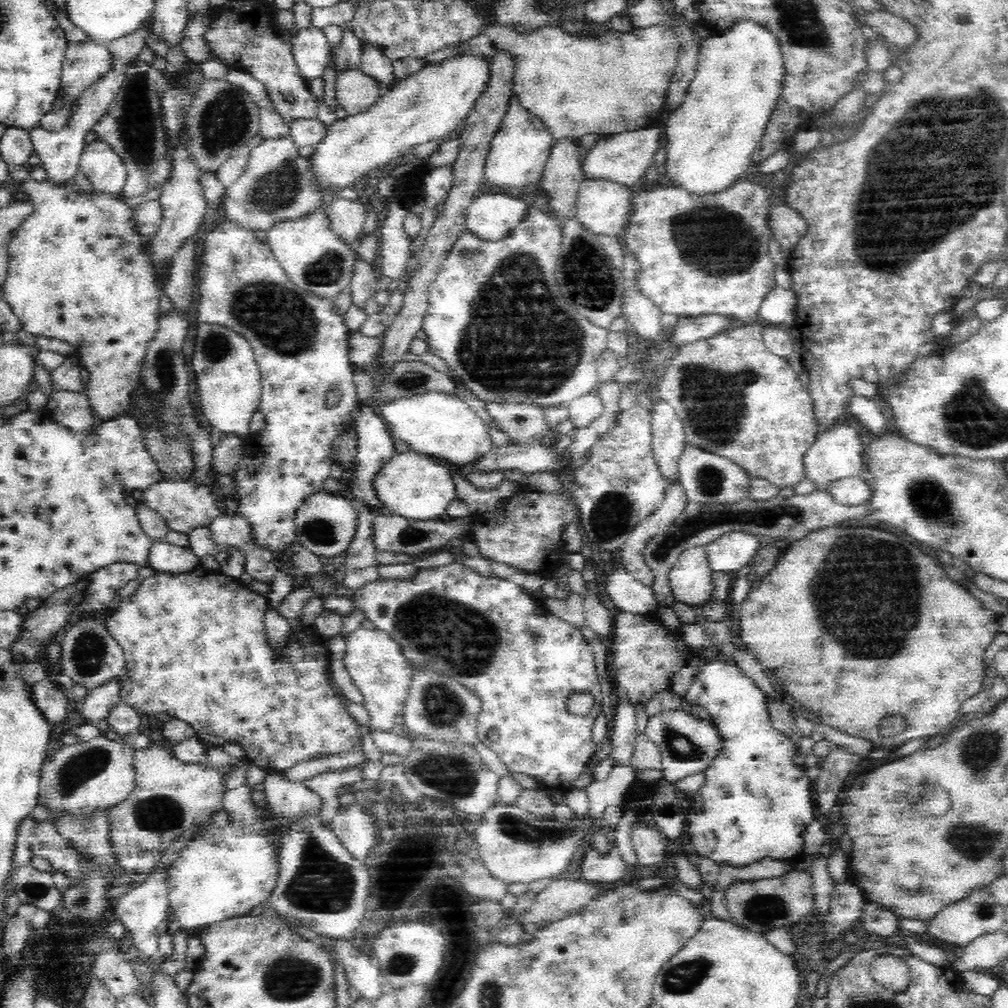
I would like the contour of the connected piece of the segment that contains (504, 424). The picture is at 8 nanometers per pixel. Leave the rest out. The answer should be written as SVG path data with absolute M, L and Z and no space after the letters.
M486 403L486 410L498 429L510 437L511 444L531 445L533 439L549 428L546 408L528 403Z

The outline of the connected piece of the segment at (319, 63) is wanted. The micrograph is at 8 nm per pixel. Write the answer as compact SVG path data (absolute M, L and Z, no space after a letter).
M302 28L292 33L290 49L296 69L306 82L322 77L330 62L330 48L321 28Z

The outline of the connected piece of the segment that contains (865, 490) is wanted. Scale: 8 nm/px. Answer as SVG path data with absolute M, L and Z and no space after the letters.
M862 475L850 476L836 480L827 490L838 504L858 506L871 500L869 484Z

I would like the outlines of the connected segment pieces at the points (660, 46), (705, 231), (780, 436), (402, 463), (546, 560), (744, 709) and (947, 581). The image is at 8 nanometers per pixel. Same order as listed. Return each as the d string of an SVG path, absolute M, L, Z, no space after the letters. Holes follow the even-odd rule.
M498 21L487 23L480 34L472 37L470 40L464 41L460 45L459 52L465 52L466 54L485 54L488 58L494 56L494 48L507 48L512 54L515 54L515 79L513 94L520 101L520 106L525 110L530 111L533 115L540 118L544 123L544 127L548 129L548 134L556 138L566 138L571 136L572 138L579 139L584 134L592 134L592 132L598 135L613 135L626 131L632 131L636 129L648 128L655 123L660 114L662 113L662 106L664 106L664 100L667 92L667 88L671 80L674 77L674 72L677 68L678 62L678 50L680 50L679 40L676 39L676 35L672 32L672 29L662 24L656 24L655 26L648 26L646 28L633 28L629 32L616 32L616 30L610 30L606 32L604 36L574 36L570 35L561 27L544 27L534 32L528 32L527 34L518 33L510 25L502 25Z
M736 181L720 192L694 194L681 186L655 189L637 188L629 222L619 236L624 249L636 257L638 276L636 287L664 314L700 316L725 314L736 320L757 316L764 296L775 286L775 257L768 251L771 241L769 228L768 192L760 184Z
M758 322L750 324L742 324L732 327L720 334L702 338L702 340L694 340L694 342L686 342L682 346L678 346L677 350L669 361L665 361L664 370L655 380L654 392L663 398L676 411L678 419L684 424L684 433L686 443L702 448L707 452L712 452L726 460L730 460L738 467L742 467L746 471L748 478L757 478L766 480L770 484L774 484L779 490L798 485L802 480L808 478L806 476L806 465L804 465L804 456L806 452L814 445L817 438L817 425L812 413L812 397L808 393L808 387L800 381L799 374L792 368L787 361L787 357L772 354L763 341L763 326Z
M395 452L392 459L376 475L378 498L386 505L388 514L396 514L414 520L438 519L452 500L457 498L456 484L451 468L436 464L428 456L418 452Z
M518 492L502 500L495 510L473 514L469 537L486 560L504 563L526 574L551 575L566 554L562 533L567 524L580 524L580 511L572 494L562 492Z
M659 606L657 610L654 612L656 617L660 619L660 623L662 623L662 627L666 627L668 629L668 633L670 633L670 637L674 639L674 641L680 641L680 643L684 643L684 648L688 648L688 654L690 654L688 665L692 664L692 660L694 660L694 656L698 656L699 658L703 658L704 668L700 670L700 674L696 676L696 680L692 682L692 685L689 687L687 693L685 694L686 701L688 701L689 706L697 705L704 708L708 711L709 720L714 723L714 727L716 727L716 731L720 733L720 750L718 750L718 754L716 754L716 758L704 768L704 774L706 774L706 782L704 786L702 786L696 794L691 796L686 801L686 818L685 818L685 841L689 842L698 850L698 854L700 856L704 856L706 858L712 859L712 861L718 863L720 865L730 865L732 867L745 867L755 862L762 861L767 857L781 860L781 861L789 861L793 862L796 859L804 856L803 848L804 848L804 839L803 834L804 830L806 830L806 826L810 824L810 822L814 822L817 818L820 818L818 815L818 808L816 804L814 804L814 800L812 799L812 794L814 794L813 790L813 782L810 781L810 778L806 776L807 767L800 767L794 764L794 754L796 750L795 742L788 738L784 733L778 732L772 726L772 719L770 719L770 715L768 715L767 705L765 704L764 691L754 682L753 679L747 677L742 670L738 667L738 664L732 665L724 662L720 657L710 657L706 658L700 655L700 652L690 650L690 647L687 647L686 643L682 638L682 625L680 622L680 618L674 613L672 607Z
M840 524L822 528L816 532L808 532L800 540L788 543L780 553L774 570L759 581L759 586L750 588L746 600L742 602L738 610L740 640L746 643L746 651L754 654L761 666L771 670L774 676L782 682L783 690L787 691L806 710L816 714L822 725L832 726L850 736L865 738L872 742L874 749L895 749L915 738L934 737L940 734L959 716L962 704L982 690L982 681L986 671L983 664L984 653L999 633L1000 614L985 607L979 598L974 597L962 585L953 581L945 571L932 572L932 568L936 568L936 562L930 556L926 556L920 548L916 548L914 544L906 544L898 536L884 532L884 530L842 528L842 524ZM896 713L906 719L905 730L892 737L881 736L877 731L880 720Z

